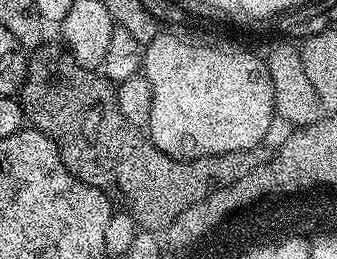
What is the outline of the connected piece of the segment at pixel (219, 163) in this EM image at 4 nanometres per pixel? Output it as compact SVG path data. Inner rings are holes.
M53 41L33 48L26 65L20 102L29 126L54 142L64 166L80 181L110 196L139 226L148 224L150 215L170 215L170 207L174 215L178 203L184 203L184 183L194 185L192 197L204 195L210 187L221 184L222 179L230 181L236 177L238 159L244 159L244 151L189 161L173 159L151 141L143 128L124 121L115 84L105 74L80 65L65 46L58 44L57 47Z

